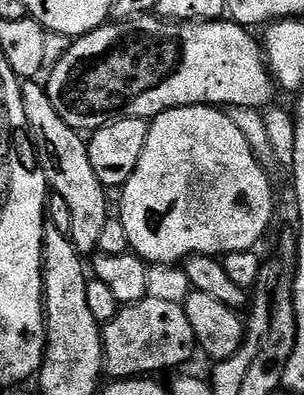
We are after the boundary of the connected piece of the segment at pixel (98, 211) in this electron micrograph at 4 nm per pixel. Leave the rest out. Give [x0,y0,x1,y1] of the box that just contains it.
[22,80,109,255]

